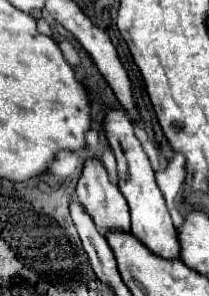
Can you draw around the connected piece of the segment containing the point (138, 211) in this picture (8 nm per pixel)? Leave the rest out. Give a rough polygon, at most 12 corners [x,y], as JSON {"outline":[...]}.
{"outline":[[105,106],[131,232],[177,258],[177,232],[153,168],[121,108]]}

